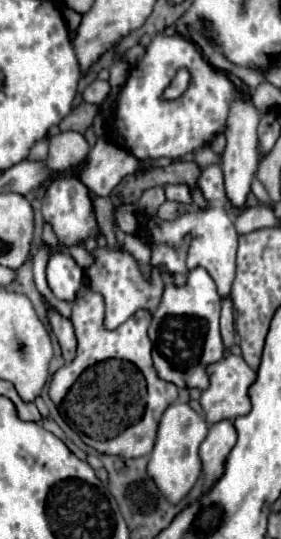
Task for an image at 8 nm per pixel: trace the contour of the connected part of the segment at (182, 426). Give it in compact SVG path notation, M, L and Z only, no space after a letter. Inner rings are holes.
M172 403L158 425L158 439L154 445L154 451L148 461L150 477L158 483L158 489L170 499L170 503L178 503L196 483L202 463L198 455L200 443L206 439L208 425L204 417L200 417L188 403Z

